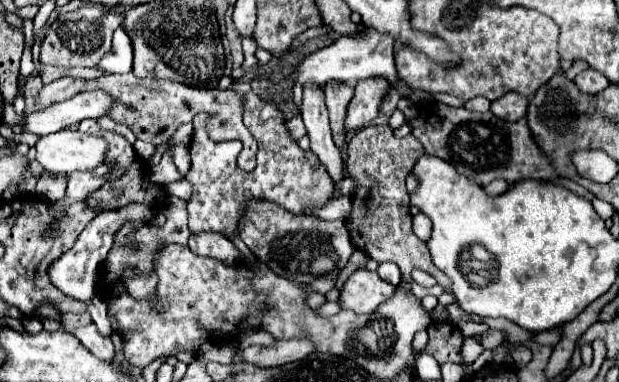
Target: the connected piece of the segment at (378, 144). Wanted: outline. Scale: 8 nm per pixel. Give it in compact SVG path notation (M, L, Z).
M369 124L361 128L349 142L347 148L347 174L357 180L357 188L353 194L353 212L347 218L347 228L351 234L351 242L357 250L365 252L369 258L377 262L395 262L403 274L401 286L409 290L411 270L421 268L435 276L435 280L443 286L447 294L451 294L451 280L435 268L431 262L429 248L423 240L413 234L411 228L411 212L409 212L409 194L405 188L405 178L413 170L415 162L425 154L423 144L415 136L395 138L393 130L383 124Z

